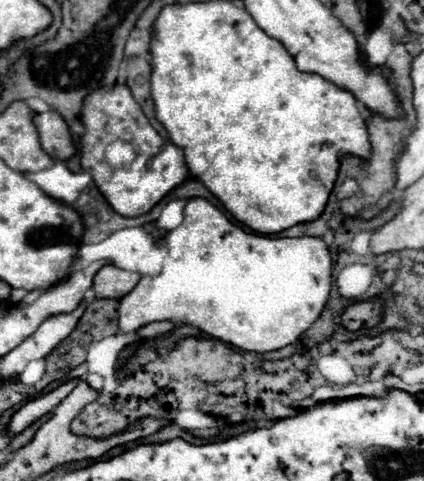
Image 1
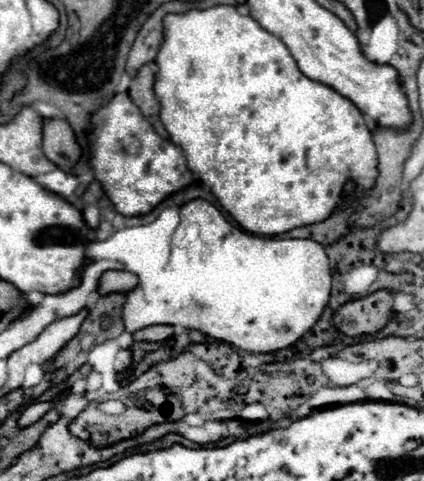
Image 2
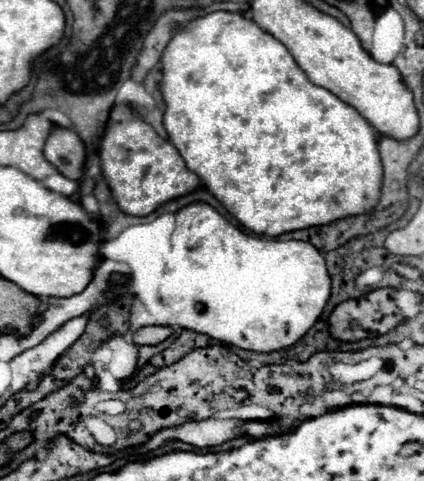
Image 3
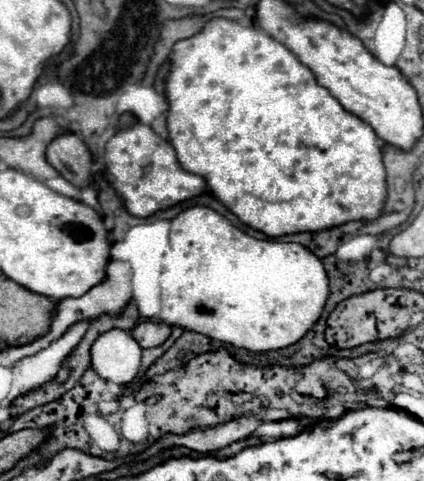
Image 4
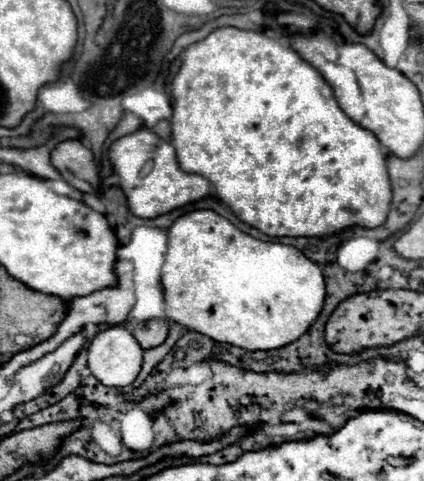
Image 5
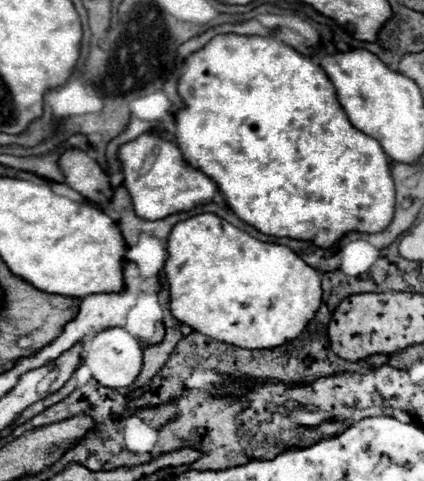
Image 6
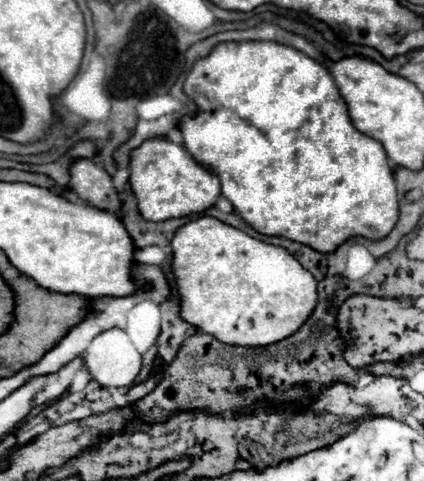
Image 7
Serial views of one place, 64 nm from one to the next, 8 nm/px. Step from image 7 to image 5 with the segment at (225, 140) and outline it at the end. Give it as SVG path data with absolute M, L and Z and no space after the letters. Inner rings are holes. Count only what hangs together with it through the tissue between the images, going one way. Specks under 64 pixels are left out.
M224 26L224 28L218 28L214 32L210 32L204 40L196 42L196 44L190 44L184 54L182 54L182 66L178 70L178 74L174 76L172 84L170 84L170 94L172 94L172 146L176 148L176 156L178 156L178 164L184 172L192 172L192 174L200 174L204 178L208 178L218 194L218 198L246 224L258 228L260 232L272 236L272 238L280 238L280 236L330 236L332 232L340 232L348 226L366 226L366 228L376 228L376 224L384 224L384 212L388 212L388 200L392 200L392 190L390 190L390 184L388 184L388 170L386 170L386 158L382 156L382 144L378 142L378 138L368 132L366 128L362 128L360 124L356 124L352 118L348 118L342 108L338 106L334 94L332 94L332 88L328 88L328 84L324 82L324 78L320 76L320 72L316 72L316 68L312 68L308 62L304 62L282 38L270 38L262 32L254 32L254 30L240 30L240 28L232 28L232 26Z

